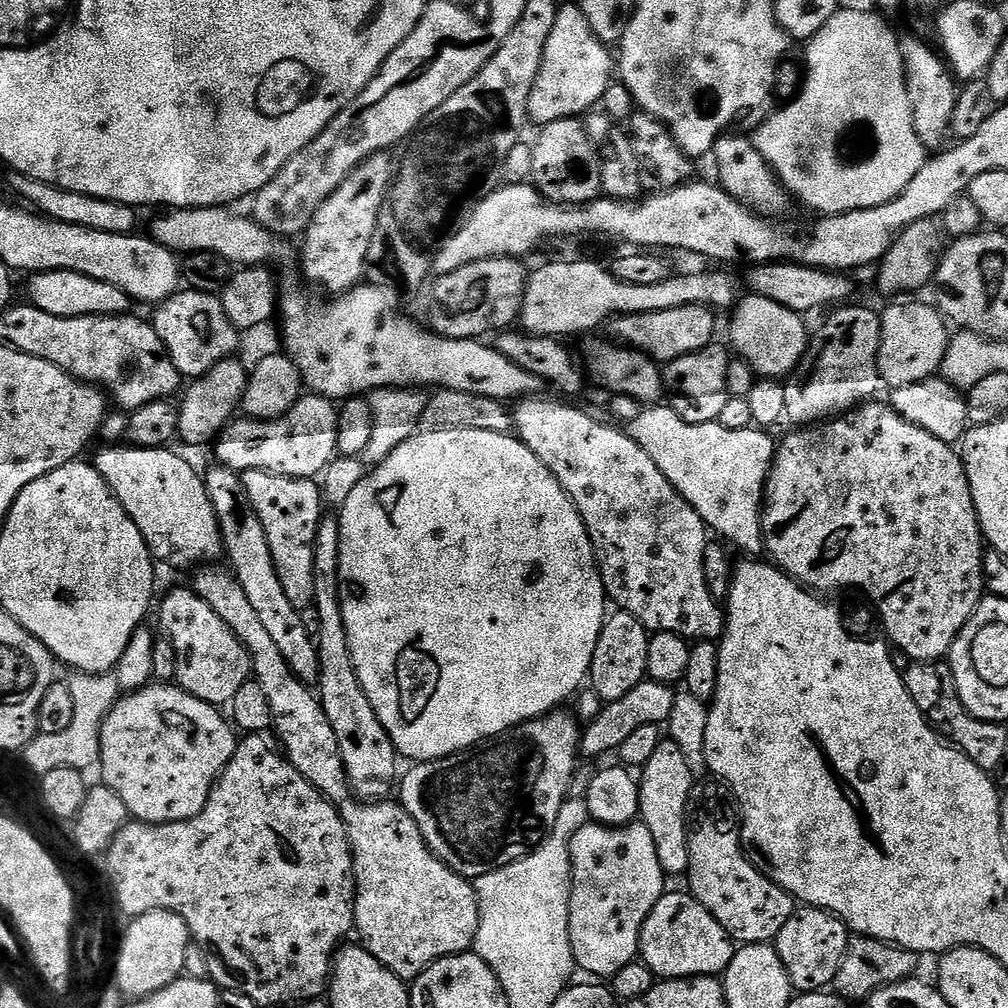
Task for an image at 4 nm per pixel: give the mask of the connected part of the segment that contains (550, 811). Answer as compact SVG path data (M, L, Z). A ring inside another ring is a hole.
M557 710L537 720L528 720L503 736L486 740L466 752L423 761L409 767L412 769L405 776L403 773L398 784L399 803L404 805L410 818L418 822L428 849L446 867L454 869L459 876L485 876L521 860L548 839L564 801L569 799L572 775L580 756L582 724L564 711Z

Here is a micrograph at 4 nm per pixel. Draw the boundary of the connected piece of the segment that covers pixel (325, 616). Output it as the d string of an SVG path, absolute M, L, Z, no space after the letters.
M325 515L320 521L318 526L318 534L316 535L316 549L314 550L314 598L312 604L318 610L319 621L322 622L320 632L316 637L317 648L319 650L319 666L320 666L320 683L318 685L318 695L320 698L320 704L323 706L326 716L330 718L330 726L334 726L334 734L338 738L338 750L342 750L342 762L346 766L346 774L348 775L348 782L352 786L353 793L361 801L364 802L384 802L389 799L388 796L393 795L394 789L398 784L398 772L396 776L396 760L398 761L398 753L394 742L390 738L390 734L386 734L386 730L382 726L382 722L378 722L378 714L375 714L374 708L370 705L370 700L366 697L366 692L361 687L361 683L358 682L357 672L353 666L353 656L350 654L349 638L346 636L346 622L342 618L342 602L340 601L340 575L338 574L338 550L340 549L340 521L335 515Z

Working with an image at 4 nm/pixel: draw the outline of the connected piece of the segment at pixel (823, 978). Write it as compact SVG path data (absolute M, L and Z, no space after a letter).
M797 907L790 922L782 926L774 941L776 953L786 966L793 989L797 993L818 992L827 989L842 966L842 958L848 949L850 929L838 916L822 908Z

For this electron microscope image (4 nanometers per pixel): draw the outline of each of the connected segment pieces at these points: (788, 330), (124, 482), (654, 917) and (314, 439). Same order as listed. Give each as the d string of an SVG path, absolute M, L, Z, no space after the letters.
M748 294L748 297L741 299L731 313L732 325L728 332L732 335L731 347L736 347L735 355L744 360L756 372L760 378L788 378L799 367L801 360L810 345L810 333L804 325L805 317L794 310L786 310L786 306L778 306L778 302L770 302L770 298L762 298L755 294Z
M104 446L101 449L94 459L98 474L102 474L114 498L130 514L134 526L142 530L146 546L161 565L192 570L219 561L216 559L225 555L214 502L210 502L204 476L196 473L190 461L172 452L171 447Z
M667 891L654 906L654 910L647 915L639 936L640 960L657 976L657 979L677 980L682 977L723 975L733 961L736 949L732 936L726 934L721 923L691 893L682 891Z
M315 394L301 395L295 406L276 420L240 418L229 423L214 444L220 459L217 461L241 474L262 470L295 480L323 477L338 456L339 420L340 414L333 401Z

